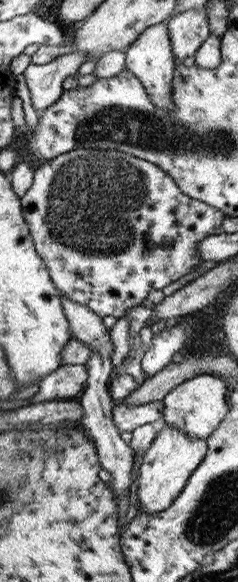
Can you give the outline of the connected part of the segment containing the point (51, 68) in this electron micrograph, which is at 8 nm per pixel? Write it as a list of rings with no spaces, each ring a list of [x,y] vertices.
[[[71,52],[56,57],[47,64],[29,64],[22,72],[27,83],[31,106],[35,111],[44,110],[59,99],[62,82],[67,76],[75,76],[77,68],[85,62],[81,52]]]

